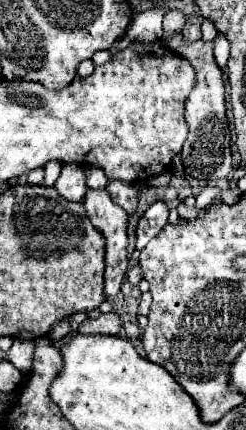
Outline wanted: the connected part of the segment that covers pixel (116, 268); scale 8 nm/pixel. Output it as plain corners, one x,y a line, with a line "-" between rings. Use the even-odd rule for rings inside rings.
87,190
83,206
89,214
91,224
105,238
105,296
117,296
127,274
127,212
111,200
107,190

